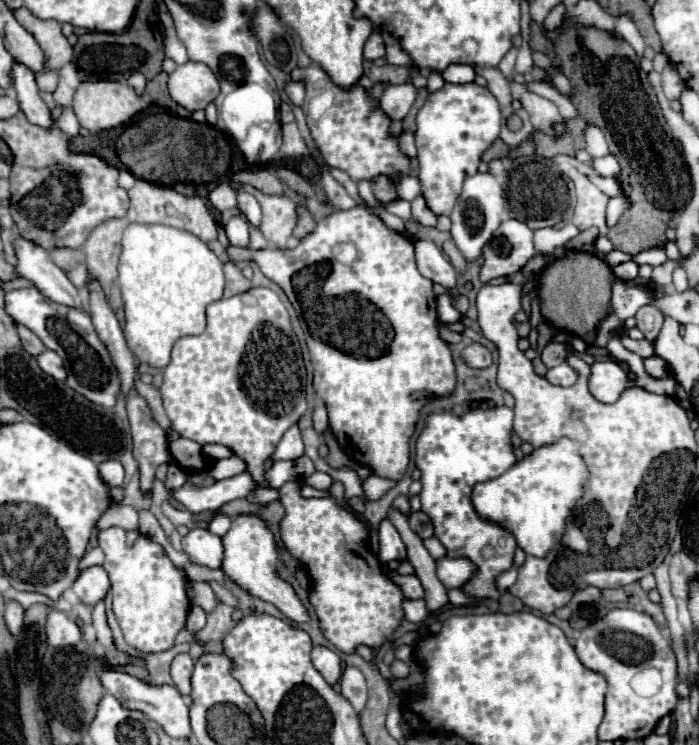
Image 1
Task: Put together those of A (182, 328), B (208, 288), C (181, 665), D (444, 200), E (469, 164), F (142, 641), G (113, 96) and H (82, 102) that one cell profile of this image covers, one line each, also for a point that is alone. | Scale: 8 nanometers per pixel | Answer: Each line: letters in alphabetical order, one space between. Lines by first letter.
A B
C
D E
F
G H

